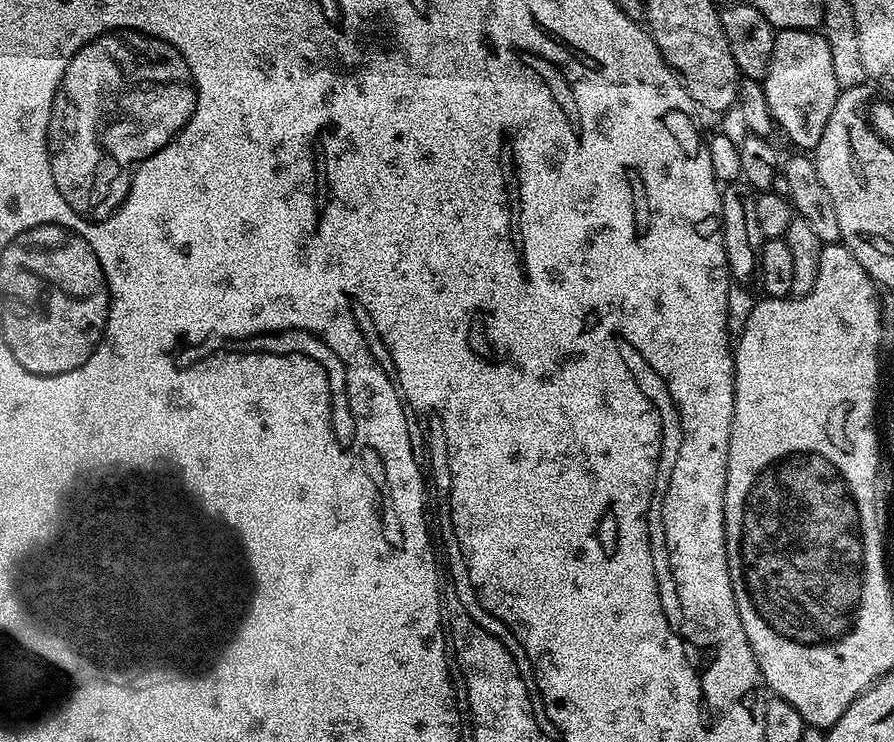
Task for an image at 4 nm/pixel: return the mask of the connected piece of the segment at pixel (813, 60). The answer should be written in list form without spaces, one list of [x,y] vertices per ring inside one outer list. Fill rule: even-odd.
[[[803,28],[777,31],[768,73],[762,83],[773,125],[779,131],[780,128],[784,131],[790,143],[800,147],[797,149],[815,150],[842,91],[838,86],[838,78],[834,78],[834,66],[826,38],[819,31]]]

